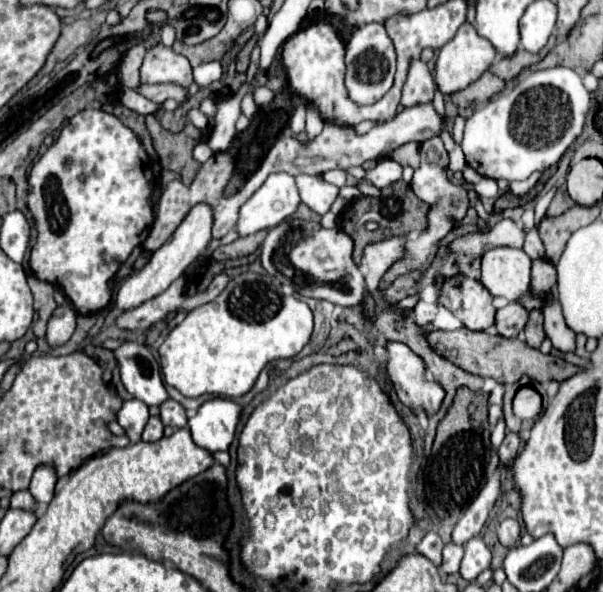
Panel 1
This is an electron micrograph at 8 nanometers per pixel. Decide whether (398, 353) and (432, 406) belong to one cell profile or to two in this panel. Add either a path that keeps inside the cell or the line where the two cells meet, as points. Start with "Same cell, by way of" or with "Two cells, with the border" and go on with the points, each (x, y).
Same cell, by way of (430, 407)

